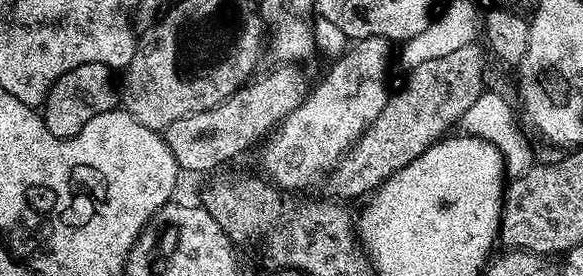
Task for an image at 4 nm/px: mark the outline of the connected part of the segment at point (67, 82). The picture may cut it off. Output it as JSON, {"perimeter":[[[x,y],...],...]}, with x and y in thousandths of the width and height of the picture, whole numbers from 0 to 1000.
{"perimeter":[[[148,225],[141,239],[111,246],[106,283],[93,297],[72,380],[72,417],[79,442],[79,471],[108,507],[120,507],[156,442],[168,413],[182,413],[202,377],[202,290],[194,250],[175,225]]]}

